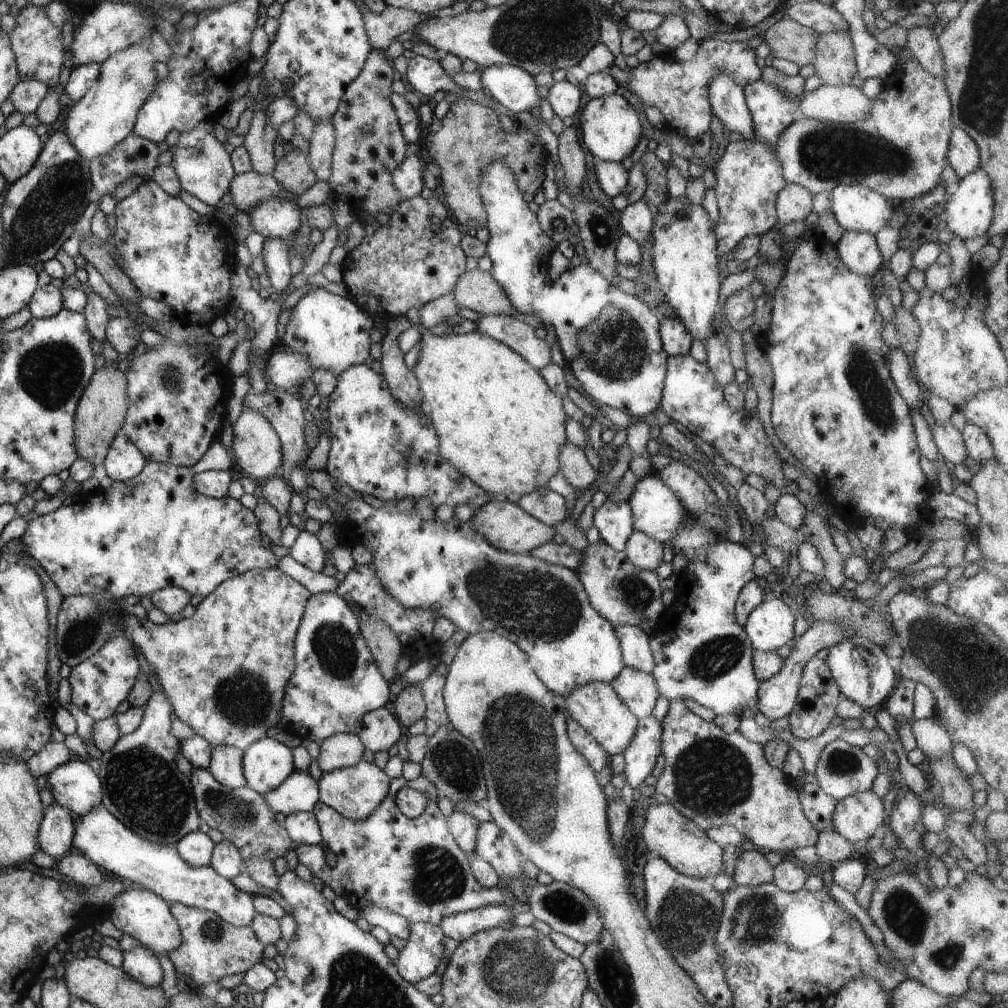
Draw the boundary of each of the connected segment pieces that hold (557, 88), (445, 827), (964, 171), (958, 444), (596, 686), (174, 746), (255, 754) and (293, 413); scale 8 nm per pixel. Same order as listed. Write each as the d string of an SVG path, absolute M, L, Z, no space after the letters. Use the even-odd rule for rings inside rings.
M568 80L556 81L547 92L546 98L552 106L554 114L561 119L574 116L582 104L582 90Z
M398 777L391 779L389 784L388 794L385 796L385 799L382 800L381 805L378 805L370 816L367 816L365 819L352 820L348 817L342 816L342 813L336 812L333 808L326 806L322 801L318 801L318 804L314 807L313 813L315 819L318 821L320 830L321 830L321 840L318 844L315 845L297 845L294 846L298 860L300 863L304 864L308 870L310 870L313 876L320 878L324 887L331 888L336 892L337 896L342 896L348 901L350 906L354 906L356 909L363 909L366 907L376 907L379 909L387 910L388 912L397 914L398 916L407 918L410 922L422 921L430 924L438 925L439 922L448 915L455 915L464 911L471 911L474 909L484 908L488 905L507 905L510 909L512 906L518 902L517 897L512 893L511 889L498 887L494 885L493 887L485 887L478 882L471 871L471 866L469 865L469 855L466 854L454 840L453 834L451 833L447 817L438 809L438 798L437 790L434 784L432 784L426 777L418 777L414 780L407 780L404 777ZM408 787L411 789L416 789L419 791L424 791L430 799L430 802L426 805L425 811L419 817L410 817L404 816L400 809L397 807L395 801L395 794L402 788Z
M954 128L949 138L947 161L959 179L979 169L980 151L967 132Z
M951 422L947 426L936 425L933 439L939 454L949 465L955 466L969 462L969 454L967 453L963 436Z
M592 681L575 688L566 698L566 712L609 754L623 755L636 734L639 720L614 692L610 683Z
M164 692L154 693L145 706L144 720L131 733L122 735L120 740L106 752L100 753L101 761L97 773L101 777L103 796L101 804L134 829L147 841L172 846L200 826L199 812L194 808L194 796L190 780L178 770L176 755L181 752L182 741L172 735L173 706Z
M264 737L244 751L244 773L247 786L264 796L281 786L295 771L292 749L283 743Z
M270 387L265 394L248 393L242 401L243 408L247 407L264 414L270 420L276 432L278 432L286 475L292 467L301 463L304 464L310 451L305 441L305 426L308 422L304 419L304 406L302 406L300 399L288 394L284 389Z

